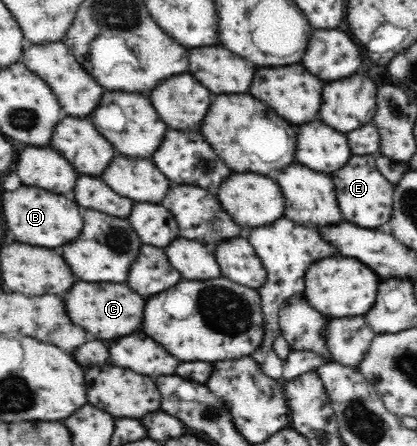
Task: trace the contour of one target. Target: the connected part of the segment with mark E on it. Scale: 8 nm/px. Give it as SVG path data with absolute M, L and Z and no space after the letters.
M352 156L350 164L346 164L346 168L340 168L332 176L334 176L334 184L338 184L338 202L340 202L344 220L360 228L378 228L390 220L395 184L374 166L374 160L366 162L364 156Z

